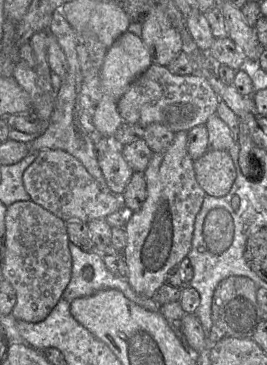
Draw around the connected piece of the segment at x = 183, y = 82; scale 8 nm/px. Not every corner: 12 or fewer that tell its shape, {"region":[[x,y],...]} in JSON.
{"region":[[152,64],[117,100],[123,122],[176,133],[219,101],[200,74]]}

